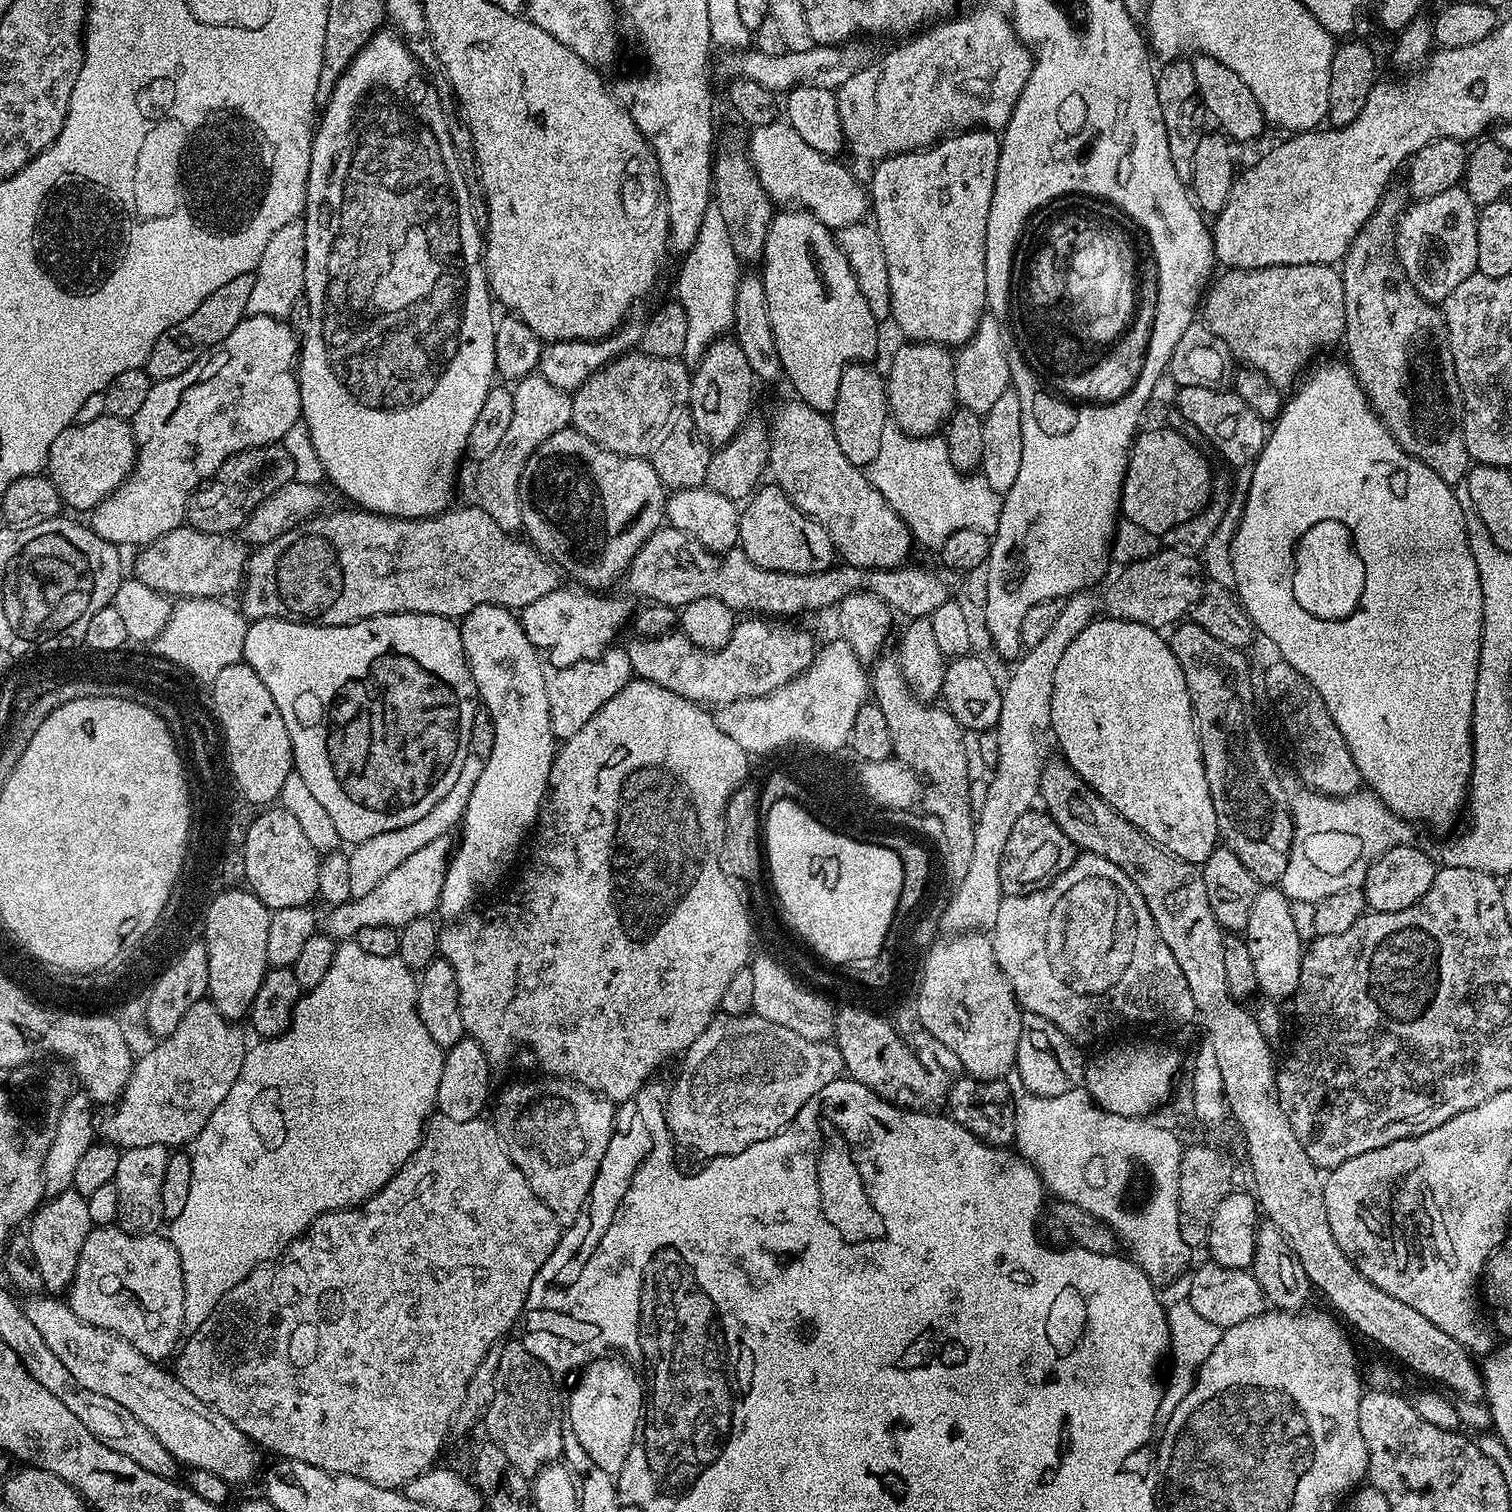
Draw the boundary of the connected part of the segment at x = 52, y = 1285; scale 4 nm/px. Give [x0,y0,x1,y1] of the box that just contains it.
[26,1188,93,1295]

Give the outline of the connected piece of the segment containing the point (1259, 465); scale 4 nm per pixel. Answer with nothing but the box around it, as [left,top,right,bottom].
[1232,360,1484,828]

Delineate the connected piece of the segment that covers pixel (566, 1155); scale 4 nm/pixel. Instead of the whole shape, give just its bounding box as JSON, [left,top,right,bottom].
[490,1078,616,1226]

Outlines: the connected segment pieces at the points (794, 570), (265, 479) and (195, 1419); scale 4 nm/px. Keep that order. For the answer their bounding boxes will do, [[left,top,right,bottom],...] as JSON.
[[738,482,834,574],[187,443,295,533],[22,1294,261,1482]]

